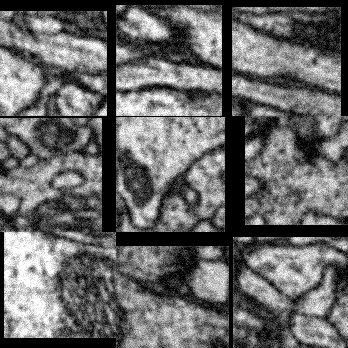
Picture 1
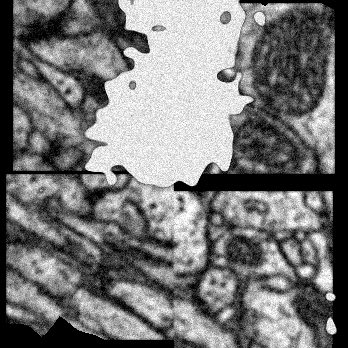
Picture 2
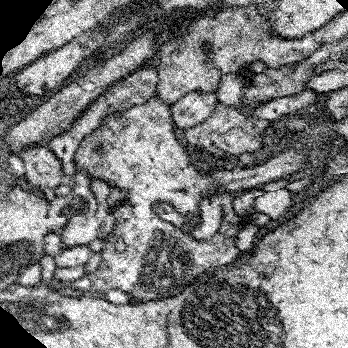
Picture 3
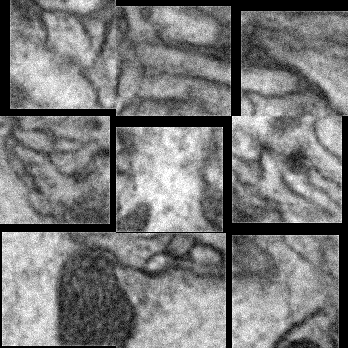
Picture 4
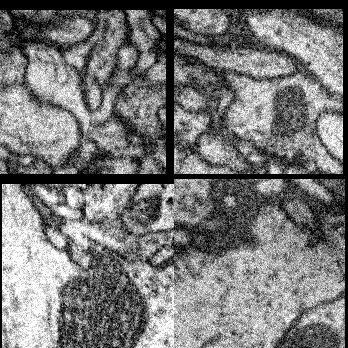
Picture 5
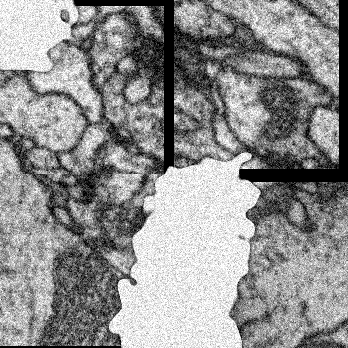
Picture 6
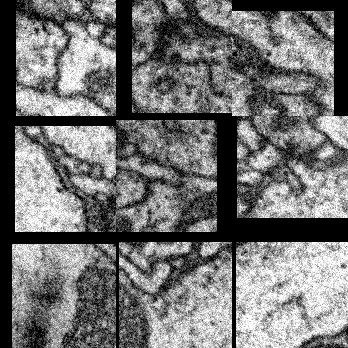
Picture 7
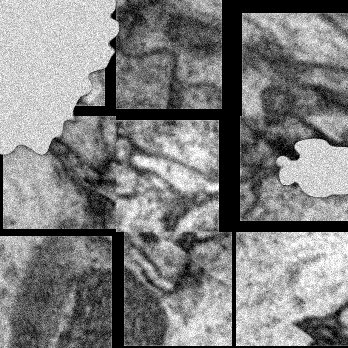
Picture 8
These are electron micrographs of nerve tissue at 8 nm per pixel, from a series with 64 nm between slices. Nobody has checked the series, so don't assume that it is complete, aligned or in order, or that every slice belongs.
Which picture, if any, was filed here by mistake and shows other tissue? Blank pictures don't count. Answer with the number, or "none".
none

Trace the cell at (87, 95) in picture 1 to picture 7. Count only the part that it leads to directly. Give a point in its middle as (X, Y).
(147, 21)

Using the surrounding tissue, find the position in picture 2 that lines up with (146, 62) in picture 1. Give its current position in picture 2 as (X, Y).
(168, 271)

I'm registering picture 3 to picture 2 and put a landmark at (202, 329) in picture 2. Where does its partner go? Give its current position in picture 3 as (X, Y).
(12, 149)

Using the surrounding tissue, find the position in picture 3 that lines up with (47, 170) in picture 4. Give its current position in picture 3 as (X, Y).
(107, 266)

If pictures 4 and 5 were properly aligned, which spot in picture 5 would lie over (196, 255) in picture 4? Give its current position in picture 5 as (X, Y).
(200, 243)

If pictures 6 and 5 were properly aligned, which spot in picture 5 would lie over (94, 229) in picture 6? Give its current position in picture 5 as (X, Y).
(105, 225)

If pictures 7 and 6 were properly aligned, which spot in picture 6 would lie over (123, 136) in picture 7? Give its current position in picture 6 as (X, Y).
(128, 137)

